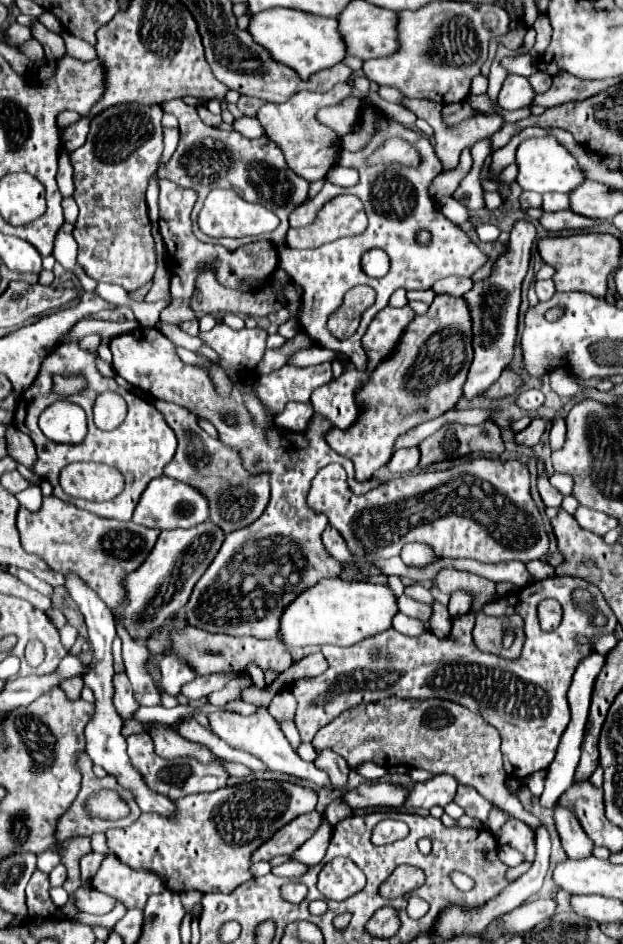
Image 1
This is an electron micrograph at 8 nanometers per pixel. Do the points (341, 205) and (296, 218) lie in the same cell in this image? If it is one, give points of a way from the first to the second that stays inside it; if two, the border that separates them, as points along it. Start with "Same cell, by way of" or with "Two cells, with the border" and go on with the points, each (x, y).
Two cells, with the border (289, 228), (298, 228), (312, 224), (316, 220), (318, 212), (320, 212), (325, 204), (336, 198), (336, 196), (346, 195)

